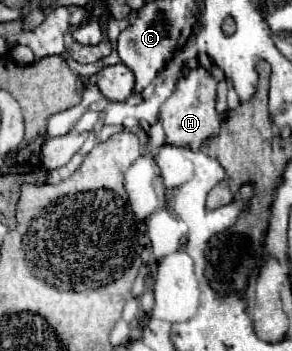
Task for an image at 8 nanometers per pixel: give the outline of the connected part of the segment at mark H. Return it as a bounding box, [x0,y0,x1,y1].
[160,71,220,149]

